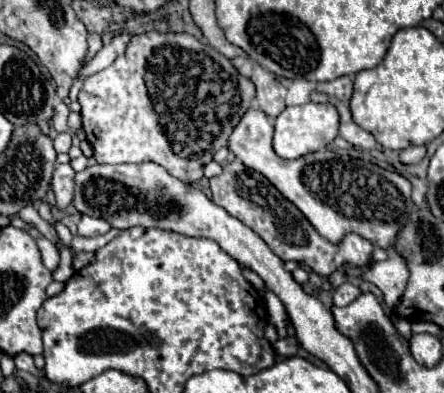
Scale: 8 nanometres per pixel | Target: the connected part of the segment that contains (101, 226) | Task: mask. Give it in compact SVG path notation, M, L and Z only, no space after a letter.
M83 215L79 221L81 237L99 237L99 235L105 235L109 229L111 229L111 225L105 219L95 219L95 217Z

